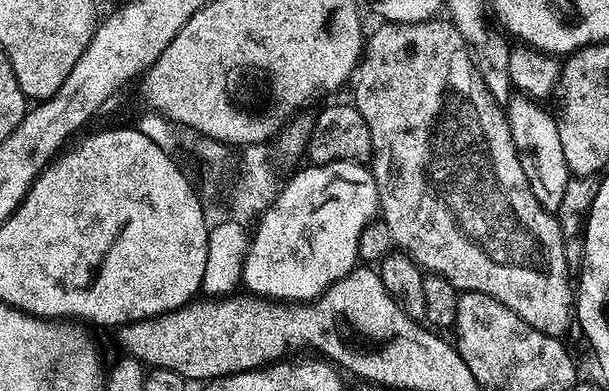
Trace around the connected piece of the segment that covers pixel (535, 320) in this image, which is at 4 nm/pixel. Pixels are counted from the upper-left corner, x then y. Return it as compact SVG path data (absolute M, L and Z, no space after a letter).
M443 17L426 19L424 23L383 21L378 25L380 27L372 35L370 32L363 49L363 58L359 60L359 66L355 68L353 105L361 113L361 117L365 117L365 125L369 125L371 134L369 166L377 185L381 219L387 222L387 231L391 234L392 241L396 243L395 247L412 259L424 272L445 277L455 286L456 291L485 293L501 301L501 305L513 309L513 313L517 313L521 321L529 321L533 329L546 335L566 336L567 329L573 325L573 279L572 276L571 279L567 276L569 264L565 257L559 220L552 212L543 208L541 201L537 201L537 197L533 197L533 189L529 189L529 180L525 178L525 169L521 169L521 161L517 157L513 137L509 133L506 114L489 93L476 60L469 50L469 44L463 40L454 23Z

